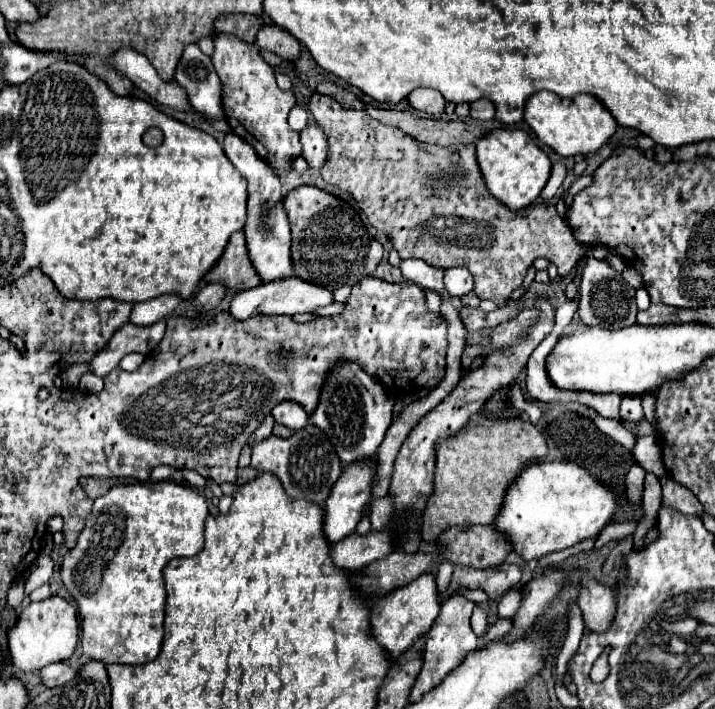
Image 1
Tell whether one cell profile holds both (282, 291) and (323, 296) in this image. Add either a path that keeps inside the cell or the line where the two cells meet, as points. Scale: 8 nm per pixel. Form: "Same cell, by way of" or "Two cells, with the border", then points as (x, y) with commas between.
Same cell, by way of (303, 291)

